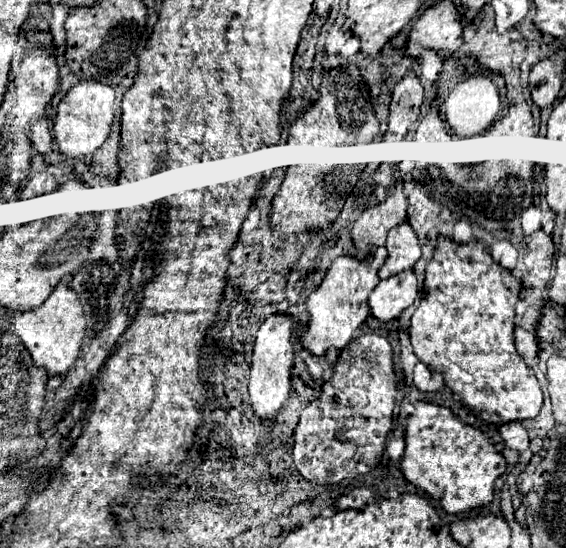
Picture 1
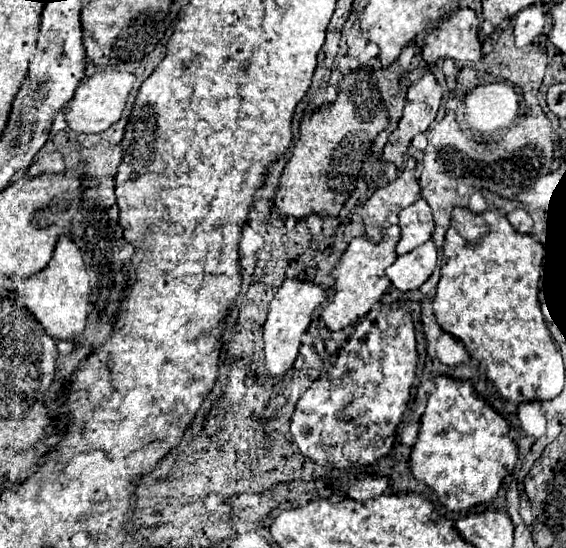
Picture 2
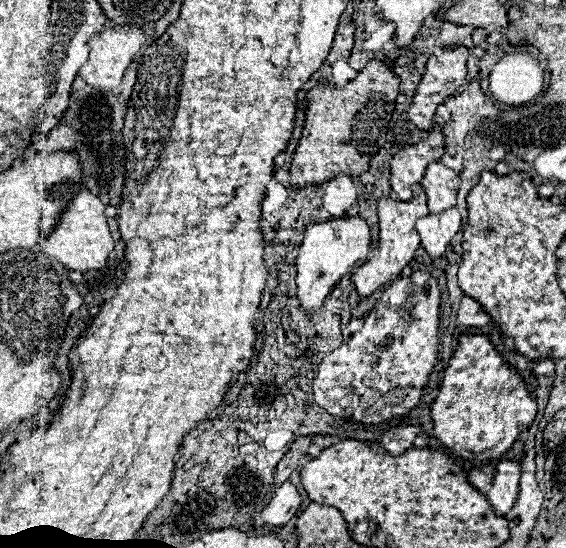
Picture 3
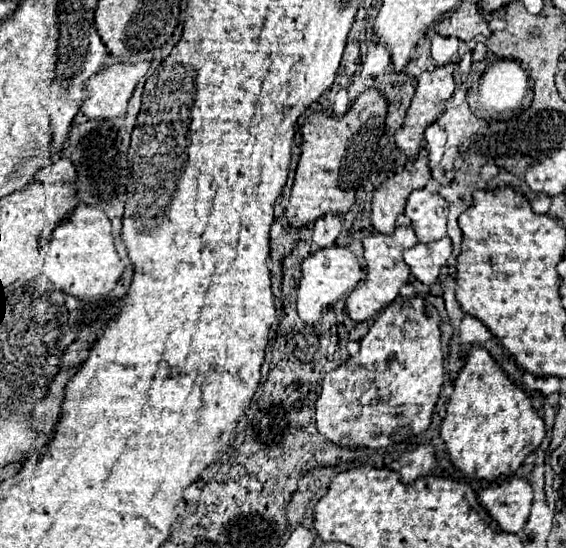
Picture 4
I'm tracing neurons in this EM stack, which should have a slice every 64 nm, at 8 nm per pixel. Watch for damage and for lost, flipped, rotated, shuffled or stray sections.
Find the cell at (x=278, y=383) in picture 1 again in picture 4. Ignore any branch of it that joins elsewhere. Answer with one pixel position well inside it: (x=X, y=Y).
(x=333, y=271)

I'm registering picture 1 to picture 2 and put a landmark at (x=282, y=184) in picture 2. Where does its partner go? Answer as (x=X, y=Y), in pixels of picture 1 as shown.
(x=276, y=211)

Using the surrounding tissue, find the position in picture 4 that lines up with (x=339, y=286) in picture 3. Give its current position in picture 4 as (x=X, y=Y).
(x=334, y=311)

